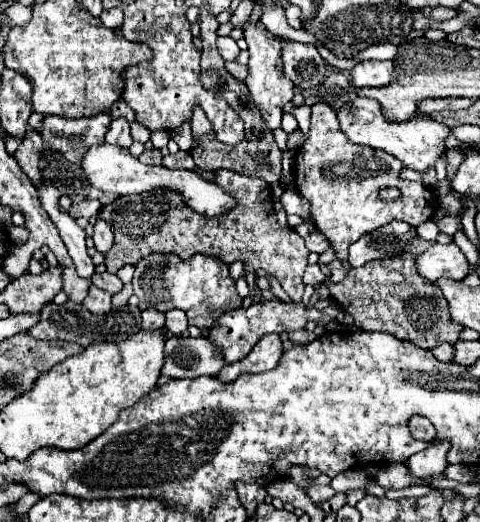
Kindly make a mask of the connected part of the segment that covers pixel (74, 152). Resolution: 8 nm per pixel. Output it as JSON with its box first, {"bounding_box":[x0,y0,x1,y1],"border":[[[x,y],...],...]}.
{"bounding_box":[39,111,111,163],"border":[[[103,111],[89,119],[65,119],[59,115],[47,115],[41,123],[39,135],[43,137],[41,157],[45,147],[61,153],[67,161],[79,163],[87,147],[105,143],[105,133],[111,125],[111,111]]]}

